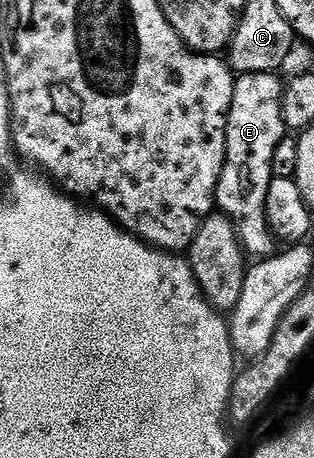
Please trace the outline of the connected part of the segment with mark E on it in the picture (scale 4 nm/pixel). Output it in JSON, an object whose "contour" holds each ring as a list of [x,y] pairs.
{"contour":[[[272,71],[236,76],[225,130],[225,164],[217,182],[216,210],[232,221],[246,256],[257,261],[275,251],[275,236],[267,222],[267,189],[274,178],[271,157],[275,157],[275,145],[287,135],[281,108],[285,96],[281,77]]]}

